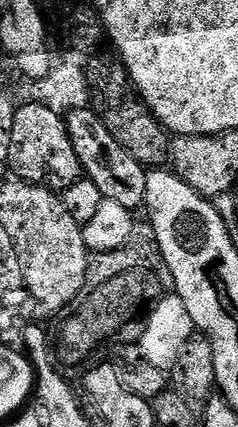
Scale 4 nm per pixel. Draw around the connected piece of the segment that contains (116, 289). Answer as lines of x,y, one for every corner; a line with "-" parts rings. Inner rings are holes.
137,221
133,225
130,240
122,248
105,254
92,254
89,257
82,292
78,292
78,296
74,296
71,304
59,311
51,323
53,326
52,330
50,326
50,354
65,379
79,379
101,360
107,359
113,348
135,343
144,333
144,326
156,305
163,298
169,297
173,289
172,273
162,256
158,236
151,221
143,221

